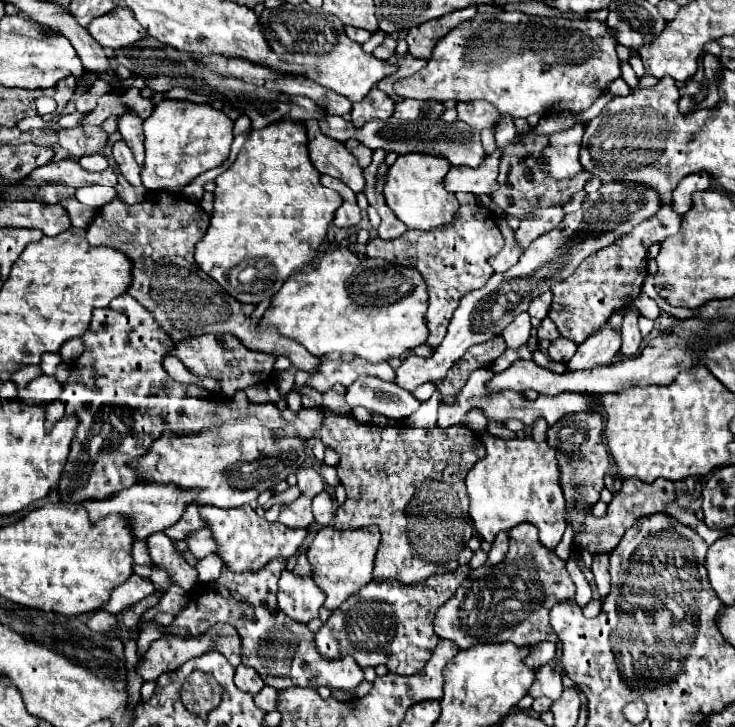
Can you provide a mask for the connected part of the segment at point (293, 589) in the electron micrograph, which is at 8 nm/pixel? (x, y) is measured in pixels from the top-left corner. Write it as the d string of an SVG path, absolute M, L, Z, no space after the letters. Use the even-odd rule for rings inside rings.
M283 570L279 578L279 608L289 618L307 624L319 616L323 598L323 590L315 586L311 576L297 576L291 570Z

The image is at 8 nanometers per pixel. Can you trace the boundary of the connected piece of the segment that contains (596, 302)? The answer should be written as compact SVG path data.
M671 204L661 206L661 210L649 220L635 226L635 230L623 234L619 242L595 252L585 258L577 270L567 276L563 282L551 286L553 302L549 308L549 318L555 322L559 334L577 346L585 342L613 312L633 306L635 298L641 294L643 280L647 276L647 250L653 242L661 242L679 232L681 216L671 210Z

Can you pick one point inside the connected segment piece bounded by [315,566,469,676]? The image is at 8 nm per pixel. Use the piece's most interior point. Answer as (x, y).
(389, 623)

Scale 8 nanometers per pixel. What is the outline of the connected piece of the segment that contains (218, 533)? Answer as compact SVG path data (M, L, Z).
M199 506L201 516L209 522L209 528L219 544L219 556L231 572L257 572L273 558L289 558L303 544L307 530L287 528L279 522L267 522L257 516L251 506L241 508L217 508L217 506Z

